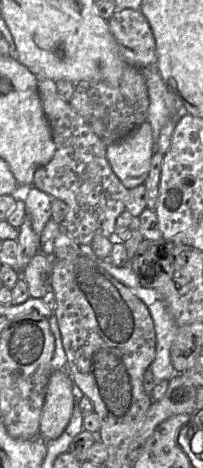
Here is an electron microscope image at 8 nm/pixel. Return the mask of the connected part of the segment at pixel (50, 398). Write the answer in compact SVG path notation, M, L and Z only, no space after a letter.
M66 369L53 371L42 409L39 435L44 440L59 438L66 429L76 403L76 388Z

